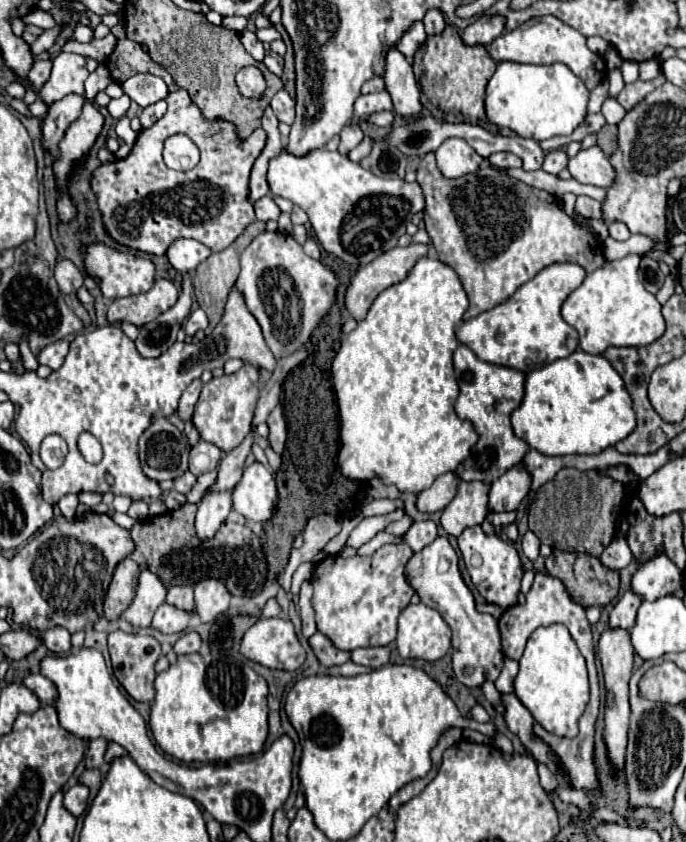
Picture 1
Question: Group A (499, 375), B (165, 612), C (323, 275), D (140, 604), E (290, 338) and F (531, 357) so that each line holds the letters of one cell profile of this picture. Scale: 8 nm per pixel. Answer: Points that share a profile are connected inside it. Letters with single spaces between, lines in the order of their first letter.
A
B
C E
D
F

